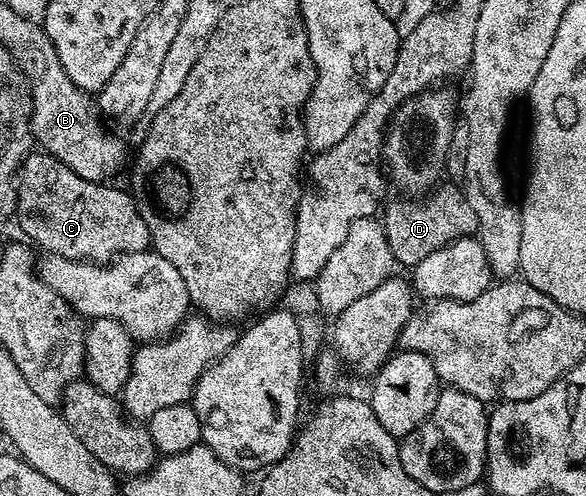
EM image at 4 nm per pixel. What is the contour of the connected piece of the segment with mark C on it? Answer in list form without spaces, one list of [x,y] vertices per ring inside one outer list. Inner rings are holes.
[[[31,153],[22,160],[16,186],[16,224],[35,248],[43,247],[43,252],[105,265],[119,255],[144,251],[151,246],[150,230],[144,225],[144,217],[140,217],[129,190],[84,181],[84,177],[45,153]]]

